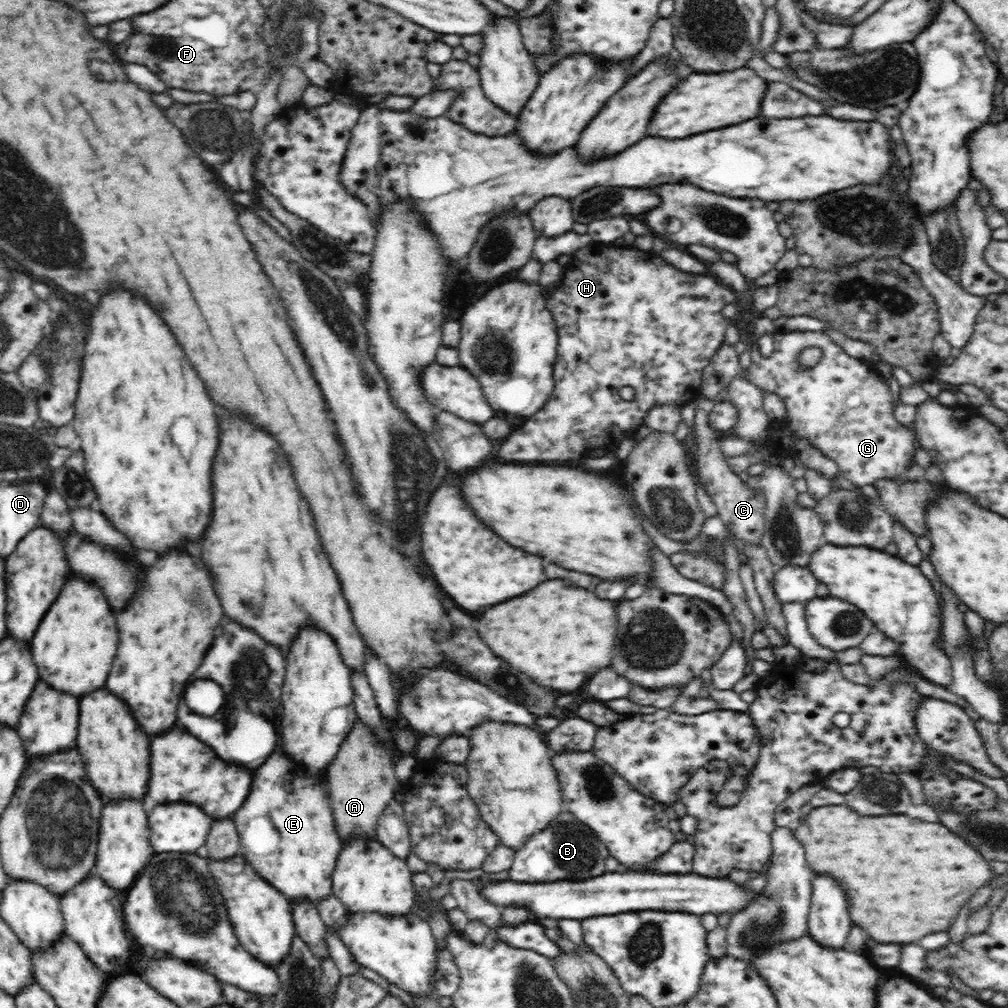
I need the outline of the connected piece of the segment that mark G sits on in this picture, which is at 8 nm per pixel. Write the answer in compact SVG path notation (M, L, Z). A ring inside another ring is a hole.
M777 330L774 332L773 336L773 347L774 352L772 352L771 356L768 358L762 357L758 350L758 346L756 344L750 346L750 352L753 364L744 372L746 376L748 376L748 381L754 383L754 385L760 387L762 391L766 393L774 393L777 394L780 399L783 400L783 403L786 407L786 418L781 421L773 421L768 430L767 436L764 438L765 446L767 449L773 453L773 455L779 459L784 459L789 456L794 456L796 453L794 442L796 440L800 440L800 438L805 438L812 446L815 446L826 458L830 458L833 460L839 468L839 474L846 478L846 480L850 480L852 485L855 485L857 488L863 486L873 486L875 482L878 480L896 480L896 478L903 478L903 474L910 467L912 459L914 458L914 454L916 452L917 438L915 437L915 432L913 427L909 427L906 425L902 425L896 421L896 418L893 414L893 406L892 406L892 394L890 388L886 382L886 380L880 375L872 372L866 364L863 364L862 360L858 360L856 358L852 358L852 356L846 354L844 350L838 344L834 343L832 338L828 337L822 331L782 331ZM808 346L815 346L820 349L821 358L818 360L816 366L805 368L801 366L799 362L800 354L808 348Z

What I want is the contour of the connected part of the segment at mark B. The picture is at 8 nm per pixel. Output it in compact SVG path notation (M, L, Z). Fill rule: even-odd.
M563 810L543 832L516 851L508 881L548 883L557 881L581 882L606 873L606 846L587 824L580 822L571 812Z

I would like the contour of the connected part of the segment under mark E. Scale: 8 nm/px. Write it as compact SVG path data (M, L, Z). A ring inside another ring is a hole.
M280 744L267 758L264 760L256 772L252 772L252 784L244 800L244 804L240 806L238 812L232 816L234 824L236 825L237 834L240 840L240 856L244 857L248 861L248 865L254 867L256 874L260 875L260 878L271 884L276 890L279 890L288 901L291 903L312 903L312 905L318 906L321 901L329 898L333 894L333 883L331 882L332 874L335 872L338 856L343 848L343 842L340 841L340 836L336 833L336 827L333 817L333 810L331 802L329 801L329 794L326 788L324 788L326 782L318 782L316 778L310 778L306 776L306 772L302 772L302 769L293 763L291 758L287 757L287 754L280 749Z

